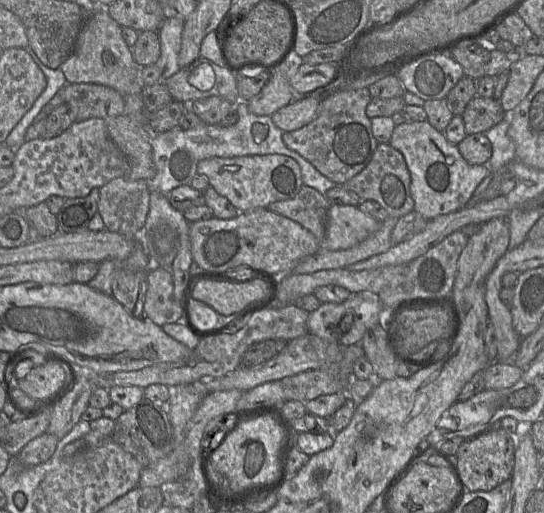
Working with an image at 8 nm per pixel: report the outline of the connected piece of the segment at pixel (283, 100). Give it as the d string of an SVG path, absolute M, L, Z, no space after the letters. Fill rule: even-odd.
M291 64L276 68L260 93L247 102L251 113L271 116L278 109L308 95L294 92L290 85Z

